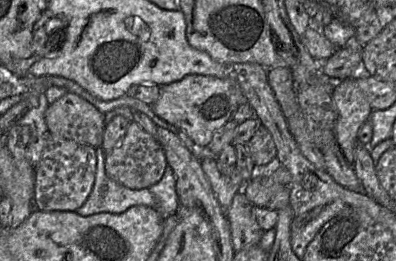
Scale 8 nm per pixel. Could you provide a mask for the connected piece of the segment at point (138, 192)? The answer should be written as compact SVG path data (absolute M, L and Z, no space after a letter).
M96 148L97 169L92 191L85 203L76 210L81 216L99 213L120 214L134 206L155 208L156 199L148 188L130 189L111 180L105 171L105 152Z

